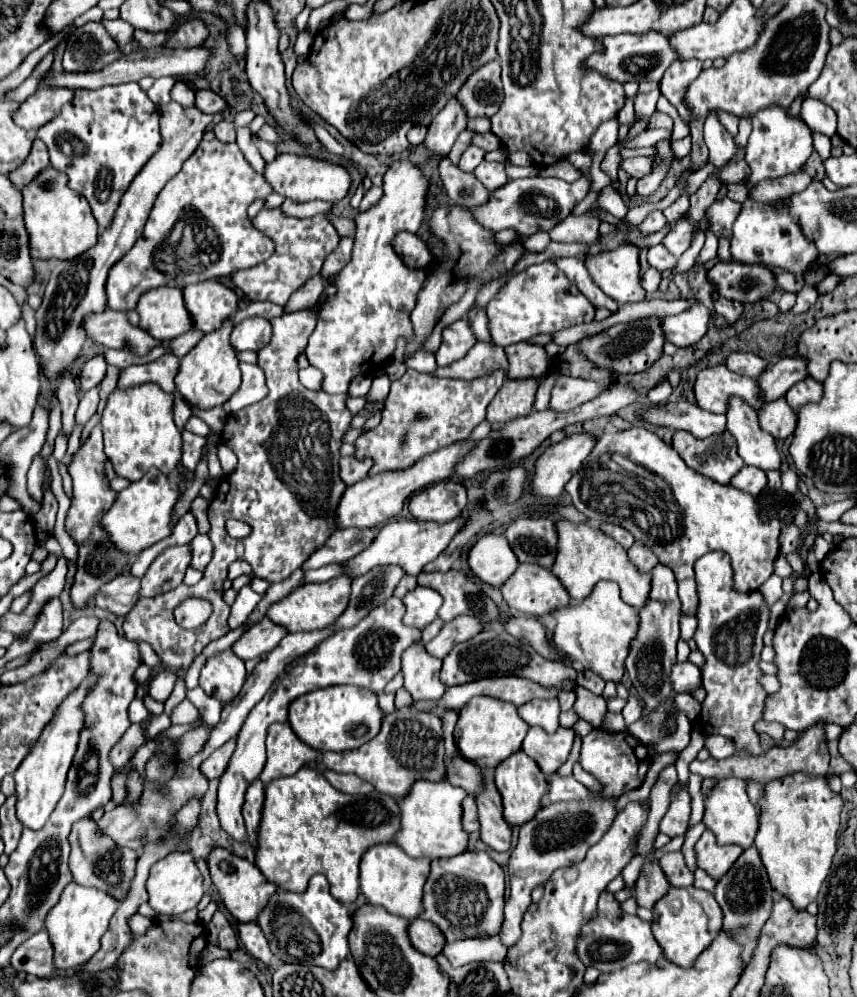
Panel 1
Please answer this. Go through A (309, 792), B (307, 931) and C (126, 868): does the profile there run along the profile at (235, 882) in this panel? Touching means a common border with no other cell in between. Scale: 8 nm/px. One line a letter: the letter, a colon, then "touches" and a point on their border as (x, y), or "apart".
A: touches (265, 876)
B: touches (264, 904)
C: apart

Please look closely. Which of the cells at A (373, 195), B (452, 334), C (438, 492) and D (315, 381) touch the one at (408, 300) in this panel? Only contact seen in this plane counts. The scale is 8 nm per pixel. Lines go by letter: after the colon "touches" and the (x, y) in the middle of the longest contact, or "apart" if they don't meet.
A: touches (375, 203)
B: apart
C: apart
D: touches (322, 375)

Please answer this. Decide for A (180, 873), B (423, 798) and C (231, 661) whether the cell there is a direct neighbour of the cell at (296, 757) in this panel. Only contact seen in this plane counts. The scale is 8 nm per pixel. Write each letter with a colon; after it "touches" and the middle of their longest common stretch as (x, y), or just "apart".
A: apart
B: apart
C: apart

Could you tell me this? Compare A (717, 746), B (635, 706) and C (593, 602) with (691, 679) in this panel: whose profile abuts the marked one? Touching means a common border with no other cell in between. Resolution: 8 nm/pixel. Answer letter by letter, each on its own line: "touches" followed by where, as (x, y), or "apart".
A: apart
B: apart
C: apart

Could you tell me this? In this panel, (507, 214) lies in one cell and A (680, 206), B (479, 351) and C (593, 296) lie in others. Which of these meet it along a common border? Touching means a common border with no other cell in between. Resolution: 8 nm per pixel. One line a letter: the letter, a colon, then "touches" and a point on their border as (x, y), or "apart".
A: apart
B: apart
C: apart

